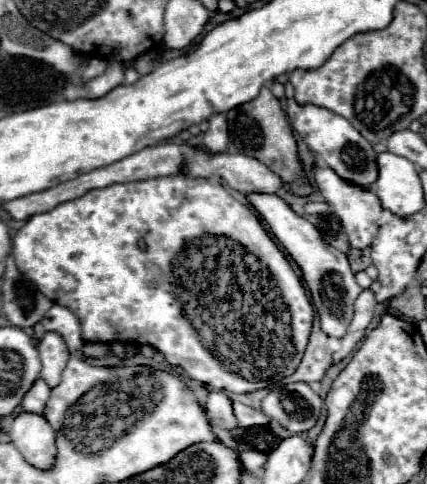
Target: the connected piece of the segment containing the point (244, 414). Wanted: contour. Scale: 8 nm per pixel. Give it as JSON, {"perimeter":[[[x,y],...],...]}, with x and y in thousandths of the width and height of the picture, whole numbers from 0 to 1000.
{"perimeter":[[[546,829],[546,853],[555,862],[560,882],[597,882],[597,878],[625,878],[630,874],[611,849],[578,841],[569,833],[555,833],[555,829]]]}

